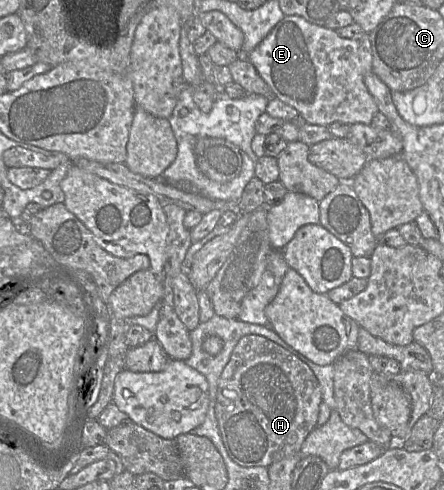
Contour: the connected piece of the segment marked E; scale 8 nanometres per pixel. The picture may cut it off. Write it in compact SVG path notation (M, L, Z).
M285 16L262 42L253 49L247 60L269 86L272 97L297 110L301 123L329 126L335 122L348 125L370 125L379 109L369 93L364 77L372 72L372 49L368 34L343 38L335 30L306 21L301 16Z

